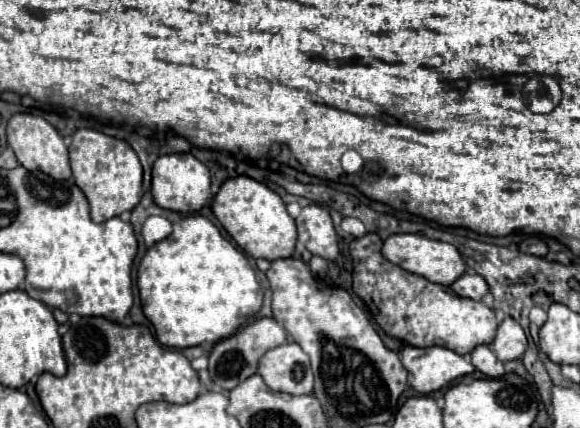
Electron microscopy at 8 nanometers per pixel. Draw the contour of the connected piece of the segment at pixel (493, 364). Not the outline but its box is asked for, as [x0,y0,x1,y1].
[472,345,504,377]

